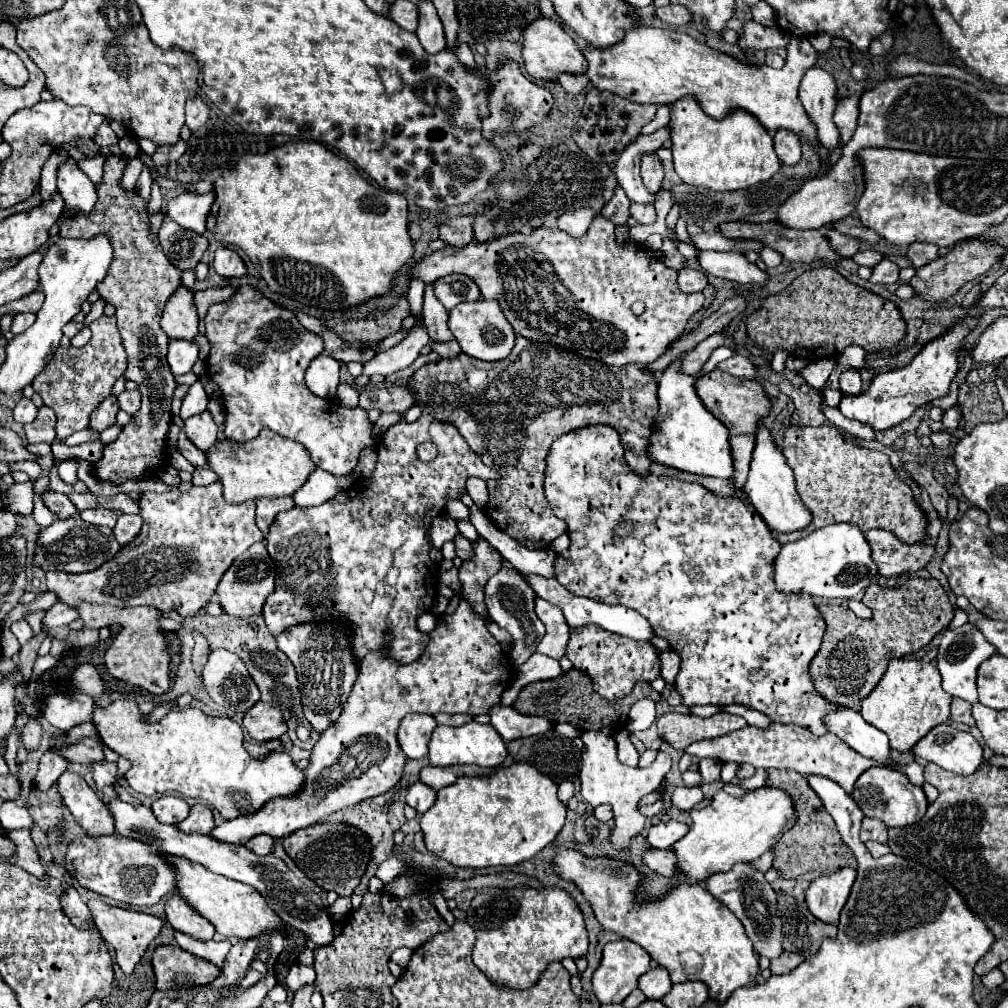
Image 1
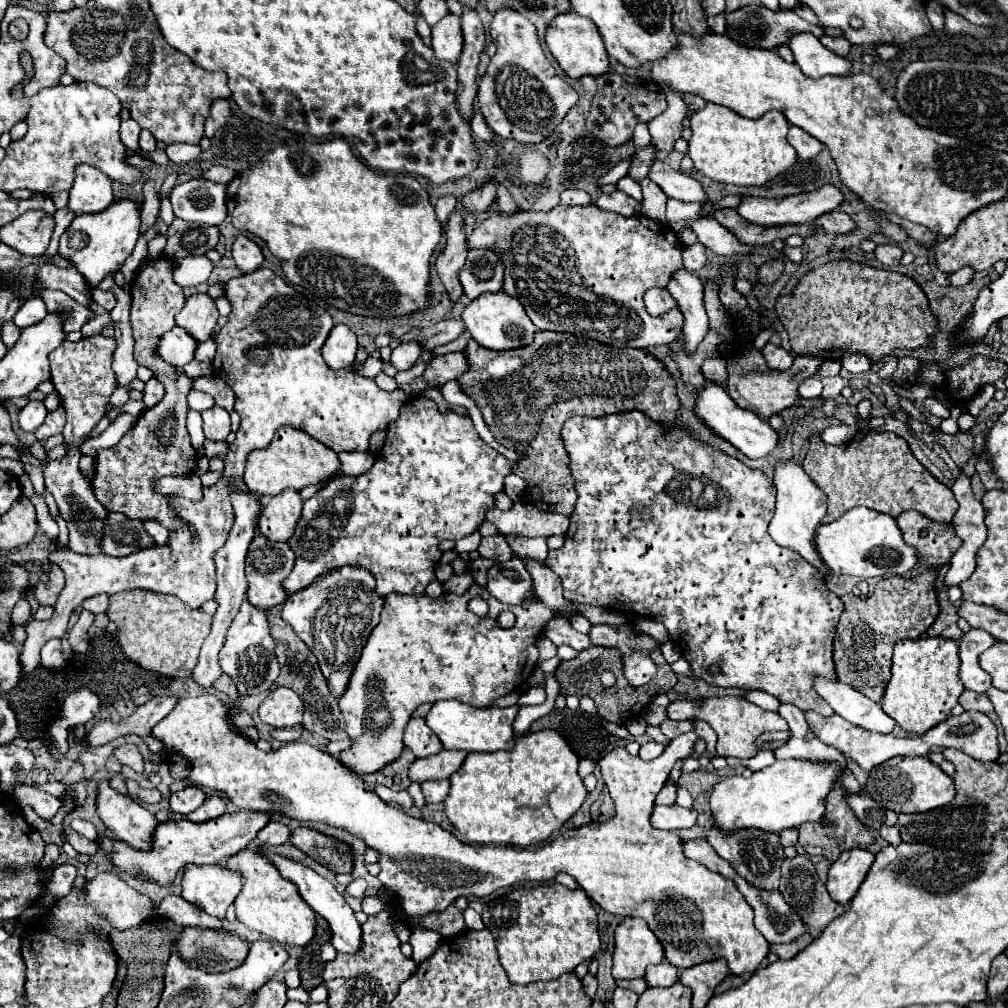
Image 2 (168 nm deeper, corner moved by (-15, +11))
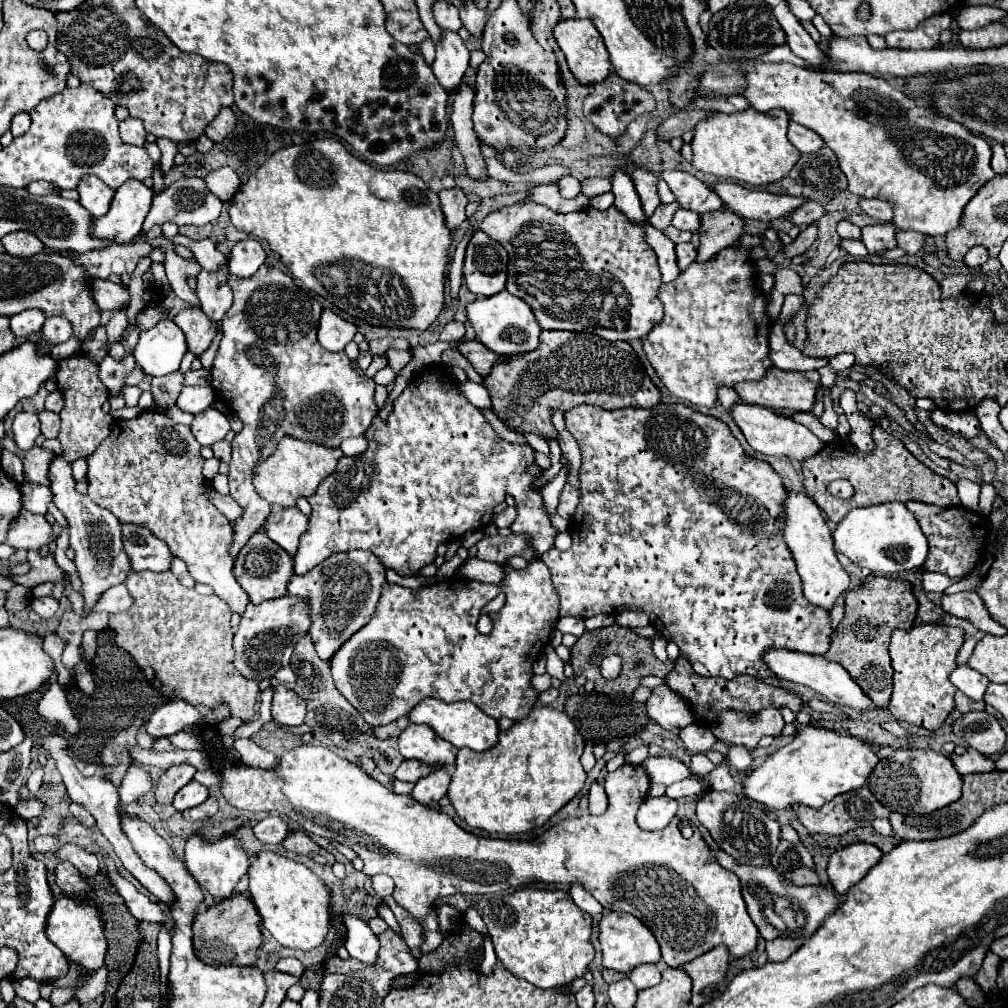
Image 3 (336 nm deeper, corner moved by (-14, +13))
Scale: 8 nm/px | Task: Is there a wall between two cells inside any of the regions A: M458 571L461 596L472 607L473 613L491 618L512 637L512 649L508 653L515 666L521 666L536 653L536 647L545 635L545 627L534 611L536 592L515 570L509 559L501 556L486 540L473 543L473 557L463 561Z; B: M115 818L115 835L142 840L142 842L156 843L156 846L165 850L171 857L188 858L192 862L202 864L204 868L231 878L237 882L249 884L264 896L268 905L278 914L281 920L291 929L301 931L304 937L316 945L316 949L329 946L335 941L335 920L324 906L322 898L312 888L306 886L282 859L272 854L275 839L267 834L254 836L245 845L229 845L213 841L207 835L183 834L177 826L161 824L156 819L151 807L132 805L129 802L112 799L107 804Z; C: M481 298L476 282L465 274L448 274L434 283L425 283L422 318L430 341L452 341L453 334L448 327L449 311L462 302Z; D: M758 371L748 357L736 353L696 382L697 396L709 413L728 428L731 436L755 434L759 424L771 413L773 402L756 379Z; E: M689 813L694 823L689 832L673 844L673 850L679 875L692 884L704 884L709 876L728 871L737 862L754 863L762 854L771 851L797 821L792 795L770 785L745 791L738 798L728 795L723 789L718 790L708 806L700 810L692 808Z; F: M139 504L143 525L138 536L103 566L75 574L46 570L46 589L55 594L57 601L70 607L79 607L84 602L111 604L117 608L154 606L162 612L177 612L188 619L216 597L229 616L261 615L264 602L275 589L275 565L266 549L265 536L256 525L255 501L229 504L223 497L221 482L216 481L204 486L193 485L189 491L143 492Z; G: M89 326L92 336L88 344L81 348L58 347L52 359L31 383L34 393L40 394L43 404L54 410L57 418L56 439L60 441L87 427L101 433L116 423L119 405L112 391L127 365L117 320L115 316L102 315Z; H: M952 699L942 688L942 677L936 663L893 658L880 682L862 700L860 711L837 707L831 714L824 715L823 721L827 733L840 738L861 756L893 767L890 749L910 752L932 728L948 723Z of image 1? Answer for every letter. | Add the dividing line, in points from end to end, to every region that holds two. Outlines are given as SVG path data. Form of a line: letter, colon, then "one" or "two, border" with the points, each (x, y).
A: two, border (502, 556), (499, 568), (483, 586), (483, 604), (488, 616)
B: two, border (245, 844), (252, 852), (260, 855), (271, 853)
C: two, border (434, 283), (434, 295), (448, 311)
D: two, border (717, 368), (740, 378), (755, 379)
E: one
F: two, border (264, 541), (256, 541), (231, 562), (217, 583), (214, 592), (215, 596)
G: two, border (111, 395), (91, 413), (89, 416), (89, 426)
H: two, border (859, 711), (869, 723), (877, 727), (887, 737), (891, 747)

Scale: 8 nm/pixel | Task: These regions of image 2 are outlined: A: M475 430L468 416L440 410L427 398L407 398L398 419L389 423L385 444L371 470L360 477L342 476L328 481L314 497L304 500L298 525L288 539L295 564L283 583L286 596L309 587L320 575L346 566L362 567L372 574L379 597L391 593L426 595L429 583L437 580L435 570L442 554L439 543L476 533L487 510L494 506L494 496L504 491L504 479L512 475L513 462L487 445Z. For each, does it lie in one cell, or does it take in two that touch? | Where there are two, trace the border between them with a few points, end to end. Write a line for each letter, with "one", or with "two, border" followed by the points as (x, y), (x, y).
A: one

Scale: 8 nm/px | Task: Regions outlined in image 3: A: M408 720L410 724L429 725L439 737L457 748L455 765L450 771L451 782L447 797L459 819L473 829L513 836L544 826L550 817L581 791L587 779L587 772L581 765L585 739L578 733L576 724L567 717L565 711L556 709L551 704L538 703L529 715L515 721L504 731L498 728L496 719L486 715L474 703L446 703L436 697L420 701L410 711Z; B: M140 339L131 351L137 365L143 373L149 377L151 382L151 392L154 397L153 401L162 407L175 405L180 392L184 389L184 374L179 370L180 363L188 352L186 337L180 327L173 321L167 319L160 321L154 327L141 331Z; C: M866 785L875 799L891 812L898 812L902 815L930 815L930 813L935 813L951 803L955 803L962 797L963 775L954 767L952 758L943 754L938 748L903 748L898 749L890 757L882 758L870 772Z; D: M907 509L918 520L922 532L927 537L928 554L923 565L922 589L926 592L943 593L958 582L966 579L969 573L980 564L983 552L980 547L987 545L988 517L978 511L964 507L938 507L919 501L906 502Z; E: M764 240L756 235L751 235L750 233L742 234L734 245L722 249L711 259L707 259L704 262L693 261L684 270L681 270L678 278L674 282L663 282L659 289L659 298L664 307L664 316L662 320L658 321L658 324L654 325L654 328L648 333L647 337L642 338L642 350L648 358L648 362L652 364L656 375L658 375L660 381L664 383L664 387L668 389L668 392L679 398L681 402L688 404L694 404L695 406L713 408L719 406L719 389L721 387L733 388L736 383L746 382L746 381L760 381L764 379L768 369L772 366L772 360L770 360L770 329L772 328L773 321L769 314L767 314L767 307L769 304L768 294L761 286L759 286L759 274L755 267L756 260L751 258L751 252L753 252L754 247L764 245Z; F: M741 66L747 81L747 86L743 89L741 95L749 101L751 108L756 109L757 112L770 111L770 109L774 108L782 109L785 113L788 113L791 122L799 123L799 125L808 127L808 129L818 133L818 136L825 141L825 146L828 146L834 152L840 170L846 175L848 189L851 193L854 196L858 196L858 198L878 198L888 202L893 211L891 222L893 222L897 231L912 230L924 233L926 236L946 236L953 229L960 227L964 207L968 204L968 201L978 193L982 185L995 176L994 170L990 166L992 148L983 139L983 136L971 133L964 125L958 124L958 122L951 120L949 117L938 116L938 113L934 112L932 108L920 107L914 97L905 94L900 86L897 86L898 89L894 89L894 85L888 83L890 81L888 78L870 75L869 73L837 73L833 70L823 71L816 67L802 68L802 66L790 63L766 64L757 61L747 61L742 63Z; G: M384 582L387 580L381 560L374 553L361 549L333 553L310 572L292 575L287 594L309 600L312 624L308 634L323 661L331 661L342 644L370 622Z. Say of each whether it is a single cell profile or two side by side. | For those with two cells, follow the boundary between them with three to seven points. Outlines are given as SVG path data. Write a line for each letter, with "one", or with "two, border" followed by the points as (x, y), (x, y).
A: two, border (501, 730), (494, 744), (485, 750), (474, 751), (467, 747), (457, 750)
B: two, border (178, 370), (163, 374), (149, 378)
C: one
D: two, border (924, 571), (937, 571), (959, 579)
E: one
F: one
G: one

